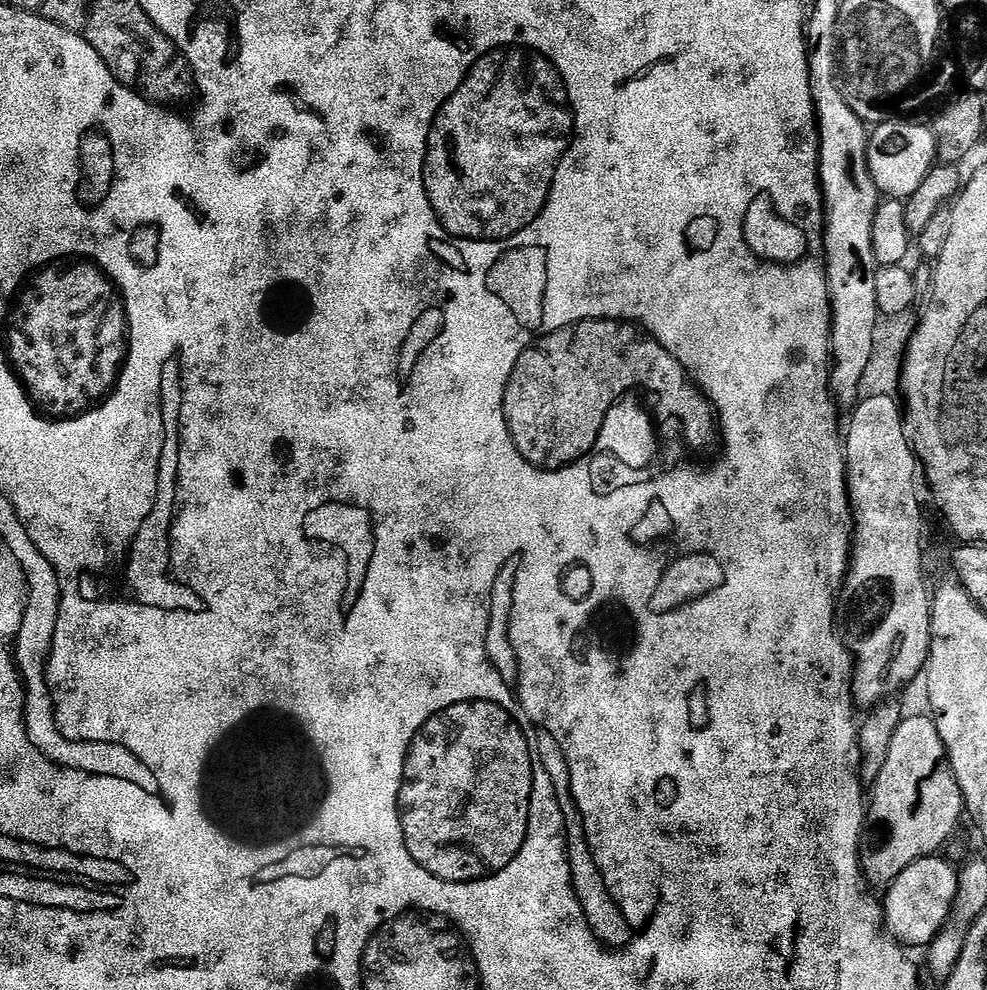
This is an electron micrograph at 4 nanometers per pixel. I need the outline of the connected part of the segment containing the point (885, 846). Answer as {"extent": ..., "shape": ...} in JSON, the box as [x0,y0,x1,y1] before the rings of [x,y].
{"extent":[864,715,965,886],"shape":[[[905,715],[893,741],[882,772],[874,783],[872,820],[884,828],[884,841],[864,856],[864,872],[872,884],[887,886],[923,856],[934,856],[951,838],[965,815],[964,795],[948,763],[948,751],[931,715]]]}

